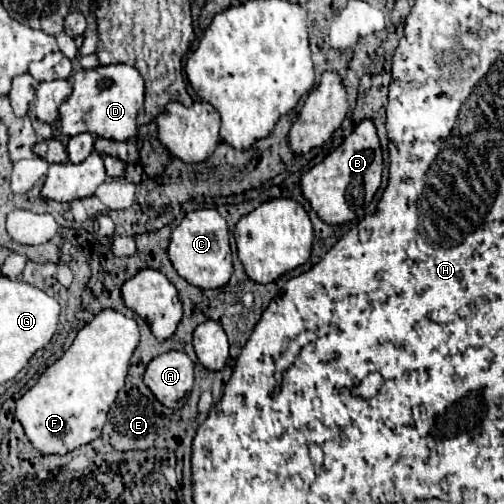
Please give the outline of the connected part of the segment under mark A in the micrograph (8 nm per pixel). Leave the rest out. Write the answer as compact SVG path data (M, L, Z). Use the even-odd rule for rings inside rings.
M167 351L151 359L145 385L169 409L181 409L193 387L193 363L185 351Z

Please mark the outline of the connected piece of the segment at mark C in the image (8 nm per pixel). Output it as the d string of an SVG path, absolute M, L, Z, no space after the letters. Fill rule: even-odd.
M197 209L197 211L187 213L183 217L183 221L171 231L167 255L169 255L175 271L185 281L189 281L201 289L223 287L233 273L227 223L215 209Z

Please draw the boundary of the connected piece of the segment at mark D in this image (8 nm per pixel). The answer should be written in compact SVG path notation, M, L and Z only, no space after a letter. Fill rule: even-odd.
M99 65L95 69L81 69L75 73L73 93L59 107L61 131L69 137L79 133L93 133L113 141L131 139L137 133L137 113L143 107L143 95L145 83L135 67Z

